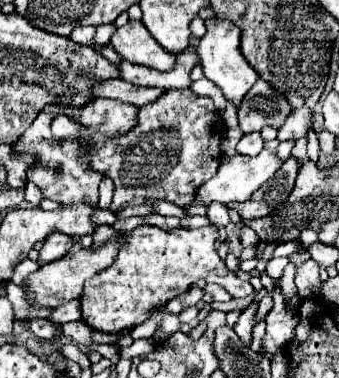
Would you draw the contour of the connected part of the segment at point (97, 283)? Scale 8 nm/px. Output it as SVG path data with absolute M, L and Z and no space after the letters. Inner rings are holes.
M102 224L96 228L92 238L92 248L100 248L112 238L122 240L114 264L94 274L84 284L80 298L82 320L100 332L122 332L142 324L152 308L164 306L168 300L184 294L200 278L224 286L234 298L248 296L254 290L250 282L242 282L234 272L230 272L214 250L214 240L218 238L216 226L196 230L160 230L156 226L138 226L130 232L118 232L112 226Z

